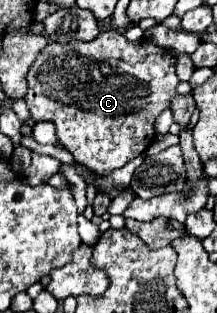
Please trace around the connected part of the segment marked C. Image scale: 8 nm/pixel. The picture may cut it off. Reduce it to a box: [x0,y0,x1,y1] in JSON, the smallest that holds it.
[25,29,179,175]

